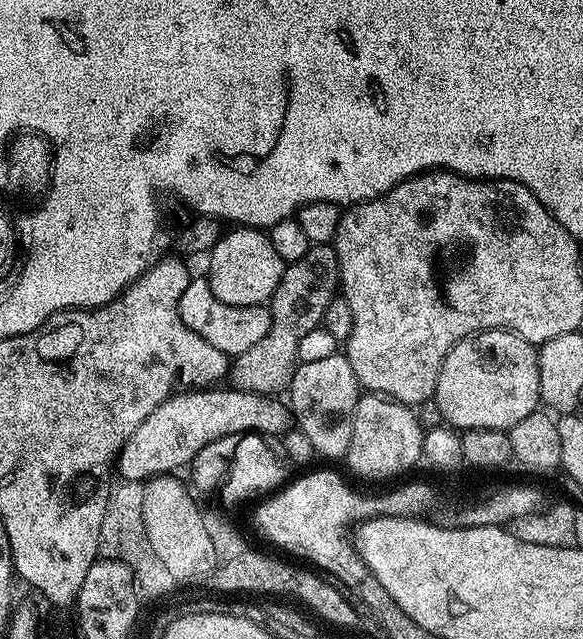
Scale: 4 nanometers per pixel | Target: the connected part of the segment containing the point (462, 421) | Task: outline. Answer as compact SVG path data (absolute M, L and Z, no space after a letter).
M480 331L476 335L467 335L465 339L458 341L452 346L450 353L446 353L446 357L442 361L442 369L438 373L438 385L436 386L434 396L434 407L441 411L441 420L456 429L481 427L482 429L507 431L508 428L518 425L518 421L522 421L522 417L530 417L530 413L534 413L541 406L540 386L538 385L539 372L537 348L533 346L533 344L527 343L520 335L516 335L512 331Z

